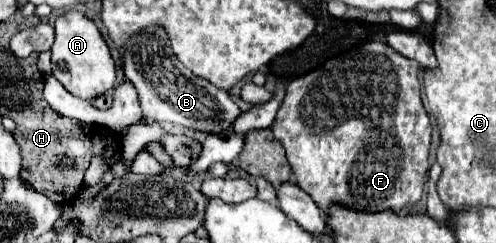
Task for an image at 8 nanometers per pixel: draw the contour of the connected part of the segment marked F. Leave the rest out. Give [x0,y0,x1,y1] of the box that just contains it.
[271,40,431,212]

